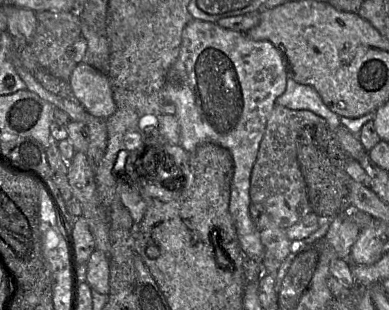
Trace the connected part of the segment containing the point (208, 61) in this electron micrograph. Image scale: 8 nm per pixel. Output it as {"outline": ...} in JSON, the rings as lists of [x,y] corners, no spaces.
{"outline":[[[191,19],[189,23],[184,27],[181,34],[181,46],[179,55],[173,65],[169,68],[166,76],[164,78],[162,90],[161,90],[161,98],[164,102],[170,102],[175,106],[175,117],[180,126],[180,146],[191,153],[194,151],[199,145],[203,143],[214,143],[221,147],[226,148],[232,155],[234,172],[231,180],[231,188],[230,188],[230,202],[229,202],[229,211],[232,216],[238,239],[240,245],[244,251],[246,258],[254,259],[258,262],[261,262],[264,258],[265,249],[261,242],[260,232],[257,229],[256,225],[250,214],[250,180],[251,173],[253,169],[253,165],[256,161],[257,154],[259,151],[259,146],[261,140],[264,136],[266,123],[270,113],[275,105],[276,99],[283,94],[286,88],[286,82],[288,79],[288,68],[284,57],[282,54],[268,41],[256,41],[250,39],[244,32],[237,32],[232,30],[227,30],[222,27],[219,27],[216,23],[204,22],[200,20]]]}

